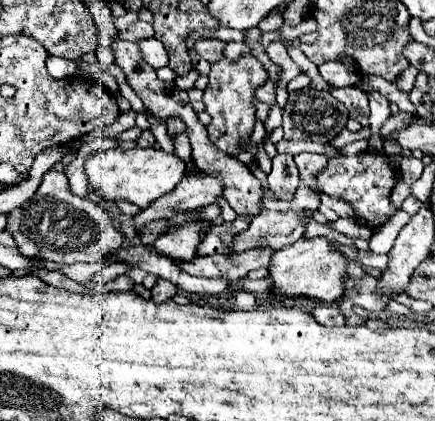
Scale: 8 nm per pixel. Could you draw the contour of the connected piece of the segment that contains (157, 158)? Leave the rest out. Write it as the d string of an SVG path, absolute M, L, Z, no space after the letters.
M108 149L96 153L92 159L84 163L84 171L88 175L90 185L98 191L100 197L110 201L130 201L140 209L146 209L158 197L170 193L180 179L186 175L186 163L176 153L166 153L162 149Z

